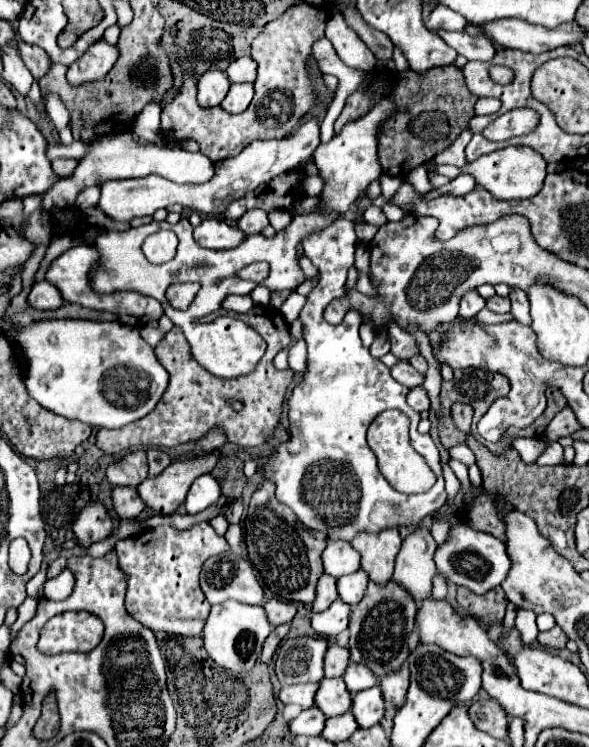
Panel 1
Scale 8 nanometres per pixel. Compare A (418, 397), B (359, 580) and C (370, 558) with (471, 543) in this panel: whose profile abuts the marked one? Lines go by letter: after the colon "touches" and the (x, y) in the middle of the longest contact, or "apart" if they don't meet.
A: apart
B: apart
C: apart

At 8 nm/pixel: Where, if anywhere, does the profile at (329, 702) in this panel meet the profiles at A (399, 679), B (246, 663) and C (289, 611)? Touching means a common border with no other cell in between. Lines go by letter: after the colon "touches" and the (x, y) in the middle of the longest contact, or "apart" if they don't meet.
A: apart
B: apart
C: apart

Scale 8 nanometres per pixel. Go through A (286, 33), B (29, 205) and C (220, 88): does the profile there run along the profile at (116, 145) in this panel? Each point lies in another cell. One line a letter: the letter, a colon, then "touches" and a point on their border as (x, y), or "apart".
A: touches (207, 157)
B: touches (41, 201)
C: apart

